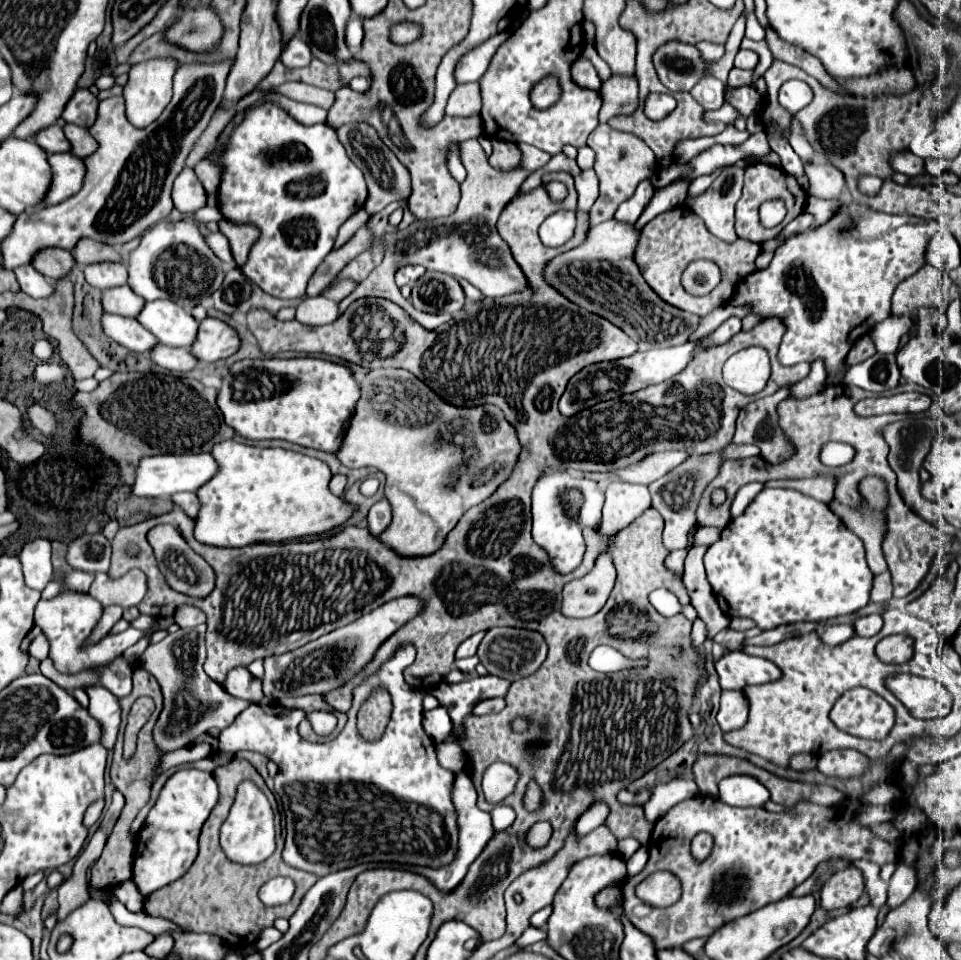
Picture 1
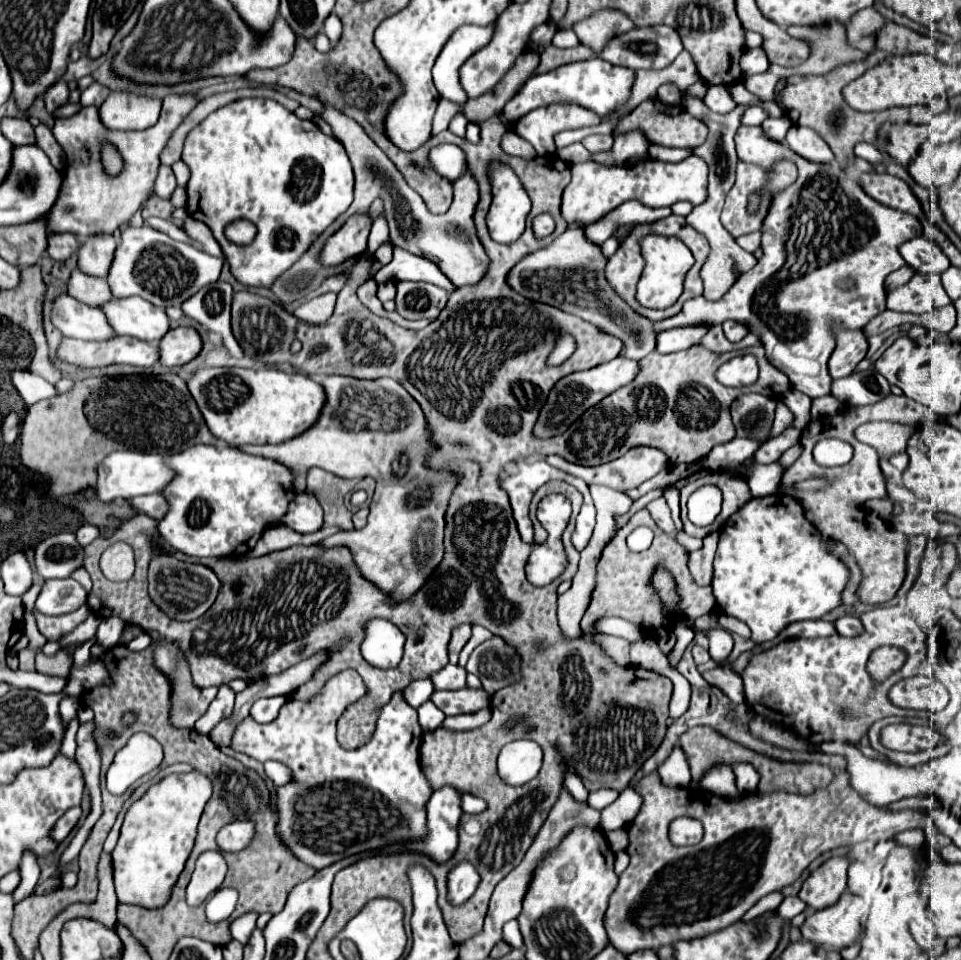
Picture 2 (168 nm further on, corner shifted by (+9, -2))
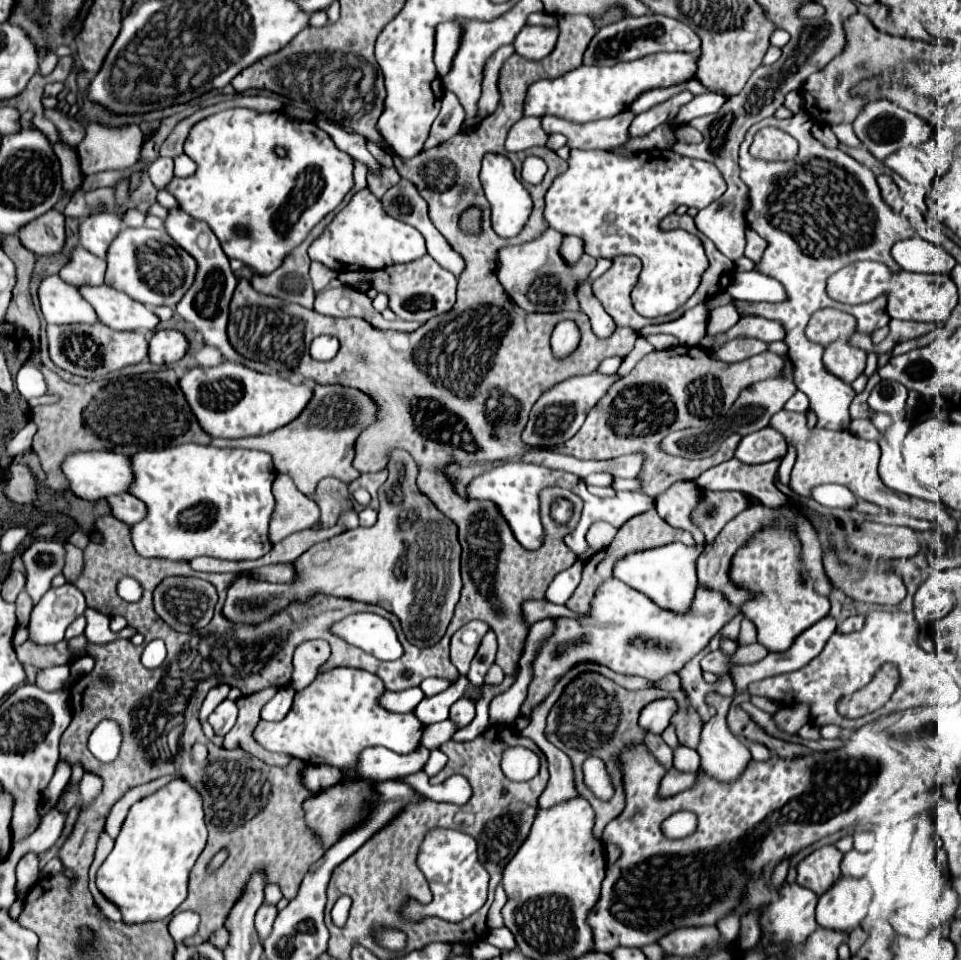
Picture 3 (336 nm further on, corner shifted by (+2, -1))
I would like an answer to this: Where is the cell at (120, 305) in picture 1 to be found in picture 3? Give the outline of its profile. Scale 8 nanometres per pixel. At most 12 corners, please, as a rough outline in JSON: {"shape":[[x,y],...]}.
{"shape":[[78,246],[60,278],[76,288],[104,284],[106,262]]}

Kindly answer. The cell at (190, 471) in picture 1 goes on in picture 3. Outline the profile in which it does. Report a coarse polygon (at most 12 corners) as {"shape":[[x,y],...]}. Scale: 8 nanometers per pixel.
{"shape":[[78,452],[64,464],[70,490],[84,500],[124,494],[132,456]]}

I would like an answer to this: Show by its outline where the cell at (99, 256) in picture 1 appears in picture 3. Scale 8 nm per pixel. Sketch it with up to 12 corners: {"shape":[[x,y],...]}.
{"shape":[[50,210],[20,230],[20,242],[38,256],[62,252],[62,212]]}

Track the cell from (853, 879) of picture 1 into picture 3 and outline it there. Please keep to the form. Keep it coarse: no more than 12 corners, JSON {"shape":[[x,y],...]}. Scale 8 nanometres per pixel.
{"shape":[[824,846],[798,864],[798,886],[816,896],[842,876],[844,854]]}

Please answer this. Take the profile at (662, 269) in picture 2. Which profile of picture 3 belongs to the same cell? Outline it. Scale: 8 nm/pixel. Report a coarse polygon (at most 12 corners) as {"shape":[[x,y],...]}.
{"shape":[[572,150],[546,220],[586,254],[634,254],[638,314],[678,310],[708,266],[666,232],[726,192],[672,150]]}

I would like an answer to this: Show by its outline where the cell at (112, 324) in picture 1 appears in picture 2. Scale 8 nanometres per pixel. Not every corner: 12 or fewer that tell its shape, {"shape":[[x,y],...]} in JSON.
{"shape":[[61,293],[51,323],[65,337],[115,337],[101,309]]}

